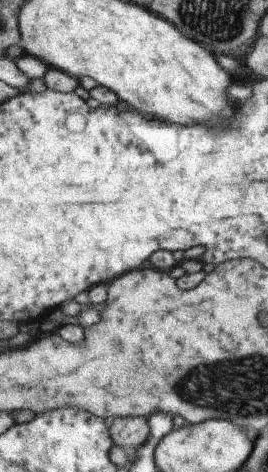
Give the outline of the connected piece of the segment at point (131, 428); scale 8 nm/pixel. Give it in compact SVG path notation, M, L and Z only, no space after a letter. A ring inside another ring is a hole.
M126 417L110 421L115 444L125 450L136 450L146 442L151 428L147 417Z

